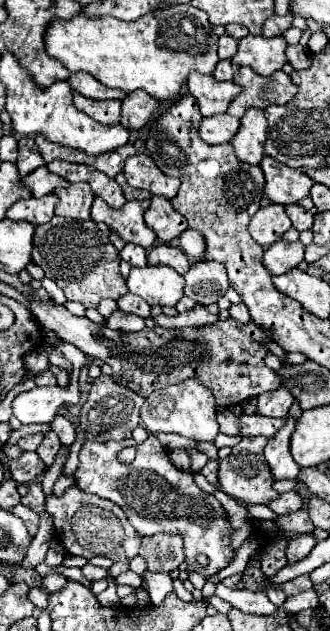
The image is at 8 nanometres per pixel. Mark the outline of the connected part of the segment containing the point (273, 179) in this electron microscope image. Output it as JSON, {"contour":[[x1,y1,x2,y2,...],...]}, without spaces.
{"contour":[[269,155,263,157,259,167,265,173,265,197,271,199,273,203,287,205,287,203,297,203,299,199,307,197,313,179,307,177,303,171,295,171,287,167,285,163,279,163,271,159]]}

